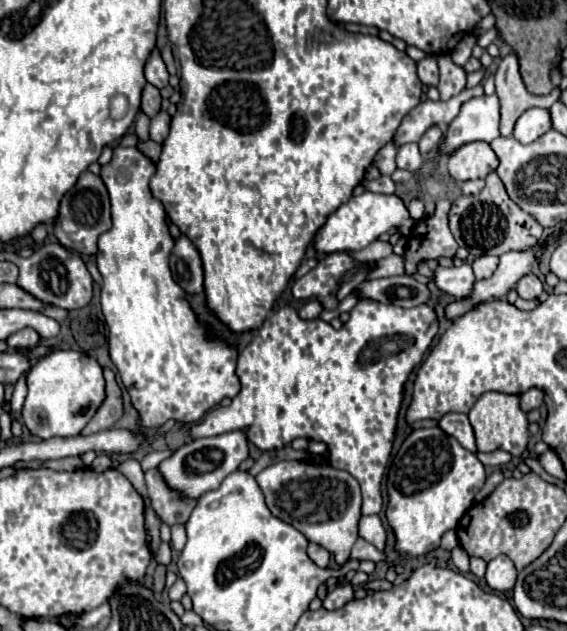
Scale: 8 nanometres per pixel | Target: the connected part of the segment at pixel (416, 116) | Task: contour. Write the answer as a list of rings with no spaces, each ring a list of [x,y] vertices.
[[[480,86],[474,90],[464,90],[448,102],[442,102],[442,100],[420,102],[416,108],[412,108],[412,112],[408,112],[408,116],[404,116],[394,136],[396,144],[402,146],[408,142],[418,142],[428,128],[450,124],[460,114],[460,106],[474,96],[480,96]]]

